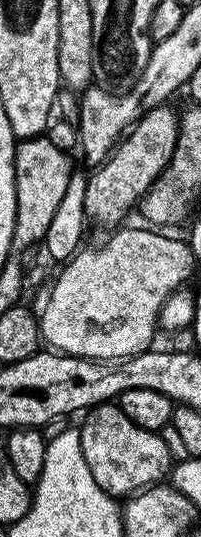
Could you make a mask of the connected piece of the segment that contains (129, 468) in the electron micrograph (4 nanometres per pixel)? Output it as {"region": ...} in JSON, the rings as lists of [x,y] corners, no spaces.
{"region":[[[115,404],[98,405],[87,415],[89,416],[84,420],[83,426],[78,427],[81,436],[81,452],[85,456],[85,464],[89,464],[89,472],[93,472],[93,480],[97,480],[97,484],[106,494],[130,496],[147,489],[152,484],[162,483],[168,477],[173,459],[169,448],[165,448],[165,440],[161,440],[158,432],[133,424],[133,420],[129,420],[129,416],[125,416],[125,412],[121,412]]]}

